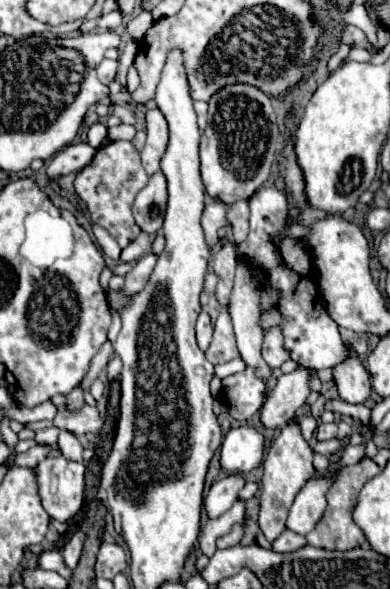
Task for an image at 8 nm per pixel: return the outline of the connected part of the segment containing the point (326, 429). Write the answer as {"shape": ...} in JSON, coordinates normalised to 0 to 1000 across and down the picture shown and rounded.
{"shape":[[[821,718],[810,728],[810,745],[815,749],[836,749],[836,745],[856,745],[867,735],[862,718]]]}

